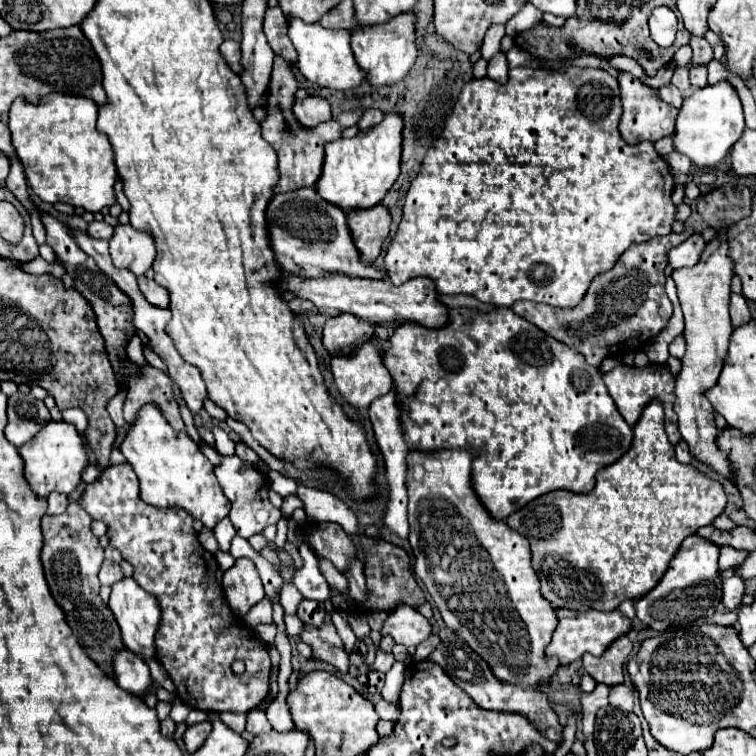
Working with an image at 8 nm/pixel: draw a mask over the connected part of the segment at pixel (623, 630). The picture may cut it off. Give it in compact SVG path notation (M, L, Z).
M557 609L557 615L559 615L559 627L553 633L553 639L545 653L559 657L561 665L571 663L571 661L583 657L585 653L601 655L617 637L623 637L631 631L631 619L625 617L619 609L607 611L607 613L593 611L593 609L585 611L585 613L571 611L571 609Z

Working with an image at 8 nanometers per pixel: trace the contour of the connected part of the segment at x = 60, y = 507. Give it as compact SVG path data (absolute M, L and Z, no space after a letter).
M51 493L47 497L47 503L49 503L47 515L61 515L67 509L67 505L69 505L67 495L61 495L61 493Z

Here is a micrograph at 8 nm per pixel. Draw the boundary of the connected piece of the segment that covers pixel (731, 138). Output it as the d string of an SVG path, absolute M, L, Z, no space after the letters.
M719 81L715 85L707 85L697 89L691 97L683 101L683 107L675 125L675 149L685 153L697 167L715 167L725 159L733 143L741 137L745 129L743 107L737 91L729 81Z

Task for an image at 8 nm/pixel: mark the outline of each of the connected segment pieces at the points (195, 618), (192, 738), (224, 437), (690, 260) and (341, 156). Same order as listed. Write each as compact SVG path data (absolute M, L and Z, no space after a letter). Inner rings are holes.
M131 465L103 469L99 481L85 487L79 505L109 525L111 545L135 567L133 579L157 597L163 621L155 635L159 663L173 679L179 699L201 711L247 713L269 695L269 653L267 647L229 609L223 587L215 581L217 561L195 537L193 519L181 509L157 509L145 505L139 495L139 481ZM241 659L245 673L235 675L231 663Z
M205 721L205 723L195 723L195 725L189 725L185 735L183 735L183 741L185 741L185 747L189 753L195 753L203 741L209 737L211 733L211 723Z
M218 425L212 427L215 436L215 448L220 454L231 456L235 454L235 443L229 438L228 434Z
M699 233L691 235L691 237L685 239L681 245L677 245L677 247L673 247L673 249L669 251L669 265L671 265L673 269L697 265L699 259L701 259L701 253L703 253L703 249L705 249L705 245L707 245L707 243L705 243L705 239L703 239Z
M387 113L383 121L371 129L359 131L353 139L339 139L325 145L323 175L317 181L319 195L341 209L367 209L383 201L401 173L403 117Z

